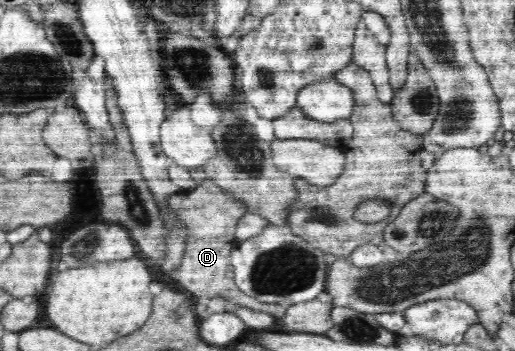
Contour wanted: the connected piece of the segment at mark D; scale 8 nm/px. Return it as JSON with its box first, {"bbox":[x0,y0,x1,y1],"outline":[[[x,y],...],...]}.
{"bbox":[167,178,287,319],"outline":[[[207,178],[201,186],[192,190],[183,190],[167,198],[171,211],[177,213],[177,217],[185,223],[189,238],[187,248],[183,254],[183,268],[171,274],[175,282],[184,288],[196,301],[208,301],[216,296],[224,298],[228,304],[236,304],[254,310],[264,312],[280,319],[287,312],[287,307],[281,304],[265,304],[255,297],[247,296],[240,292],[238,285],[234,283],[232,276],[231,252],[234,251],[237,240],[235,238],[236,224],[246,213],[245,201],[235,199],[229,192],[219,189],[213,181]]]}

